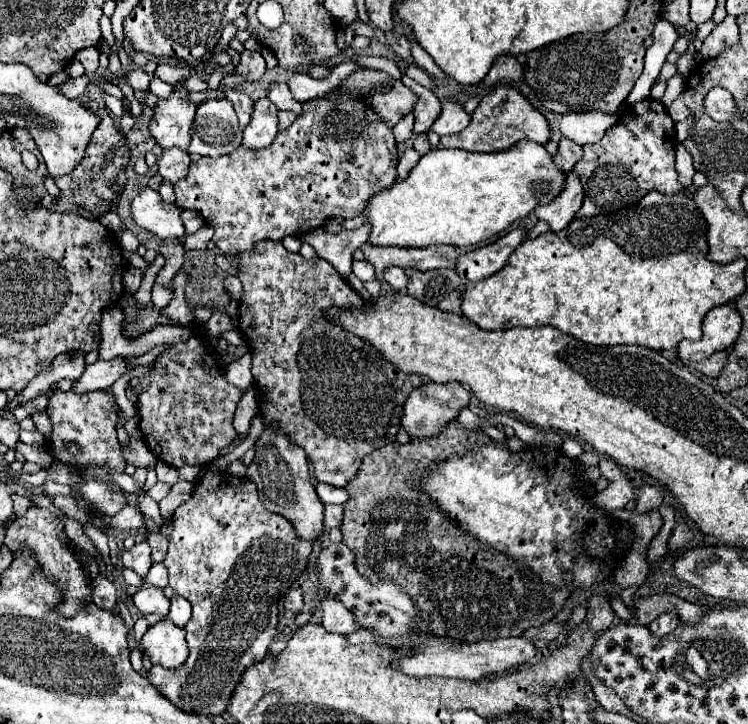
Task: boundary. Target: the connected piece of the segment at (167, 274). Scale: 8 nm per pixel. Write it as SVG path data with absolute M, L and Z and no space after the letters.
M164 238L162 244L160 244L160 248L158 248L158 252L164 256L166 264L160 270L156 282L162 284L162 286L166 286L166 288L172 288L170 280L172 280L172 276L184 264L184 242L180 242L180 238Z

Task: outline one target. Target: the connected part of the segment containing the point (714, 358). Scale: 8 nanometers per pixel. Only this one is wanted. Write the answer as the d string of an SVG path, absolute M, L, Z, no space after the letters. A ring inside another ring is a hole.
M716 352L710 358L706 358L704 362L700 362L698 370L710 378L718 378L724 366L726 366L726 352Z

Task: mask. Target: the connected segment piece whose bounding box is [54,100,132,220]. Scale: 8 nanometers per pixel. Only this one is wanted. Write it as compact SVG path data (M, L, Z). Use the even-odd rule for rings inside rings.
M86 102L88 108L92 108L96 112L96 116L102 118L98 130L94 132L92 140L90 140L90 146L86 150L86 156L84 160L74 168L74 172L70 172L68 176L60 176L60 178L54 178L56 186L60 188L62 192L62 198L58 200L58 208L60 212L72 212L72 214L82 214L84 218L90 218L90 220L98 220L102 218L104 214L108 212L114 212L118 208L118 202L120 202L120 192L114 190L114 184L116 184L116 178L118 178L118 172L126 168L126 164L130 162L130 150L126 146L126 136L120 134L120 130L114 126L110 114L98 106L96 102ZM108 152L114 154L114 158L108 162L106 156Z

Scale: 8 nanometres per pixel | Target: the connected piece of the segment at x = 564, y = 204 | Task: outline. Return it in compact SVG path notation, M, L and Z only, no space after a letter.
M570 172L562 194L558 198L554 198L548 206L538 206L534 210L534 214L538 220L546 222L552 232L560 232L574 220L576 212L582 206L582 198L584 198L584 192L582 192L578 174Z

